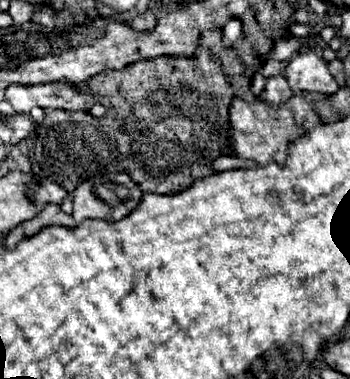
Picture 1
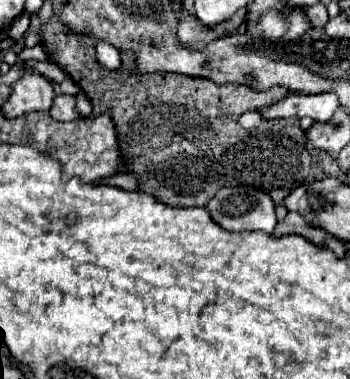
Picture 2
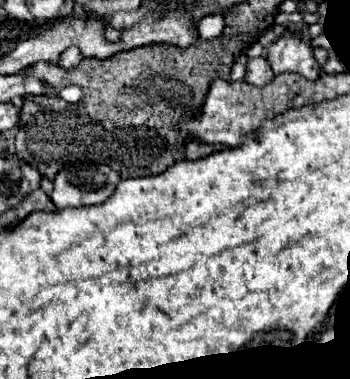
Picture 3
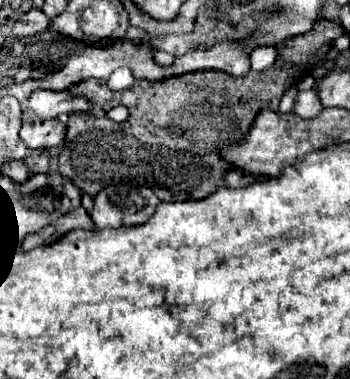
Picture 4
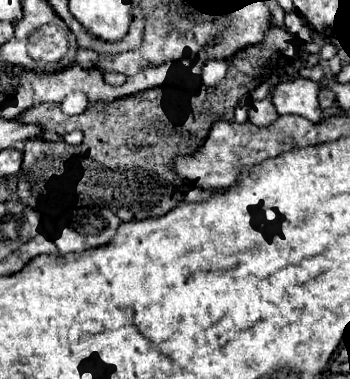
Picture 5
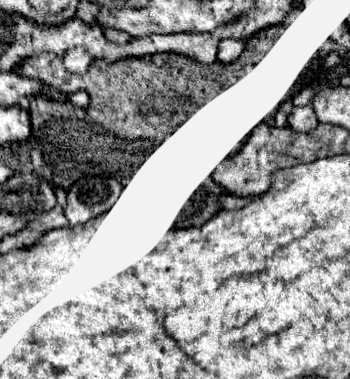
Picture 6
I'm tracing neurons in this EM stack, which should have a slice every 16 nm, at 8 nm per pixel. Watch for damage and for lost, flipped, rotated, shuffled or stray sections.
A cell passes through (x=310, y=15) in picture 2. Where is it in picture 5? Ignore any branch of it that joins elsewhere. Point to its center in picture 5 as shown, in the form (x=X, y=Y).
(x=2, y=32)

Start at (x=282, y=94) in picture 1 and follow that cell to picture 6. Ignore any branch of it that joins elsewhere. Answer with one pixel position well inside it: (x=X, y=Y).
(x=302, y=120)

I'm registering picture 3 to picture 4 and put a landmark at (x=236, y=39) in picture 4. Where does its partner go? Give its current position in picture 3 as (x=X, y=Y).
(x=183, y=10)

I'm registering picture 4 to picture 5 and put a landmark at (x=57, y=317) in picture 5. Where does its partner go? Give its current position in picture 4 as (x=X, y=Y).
(x=88, y=291)

